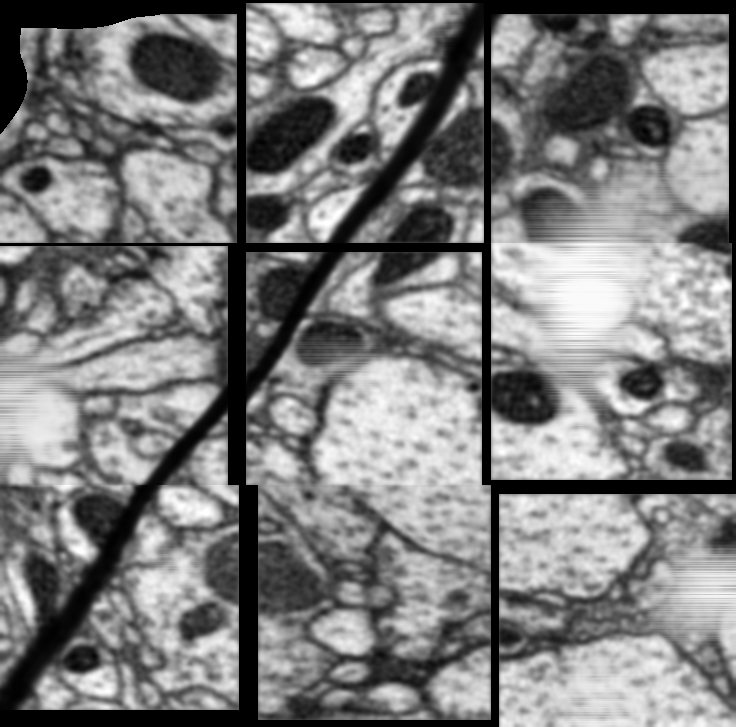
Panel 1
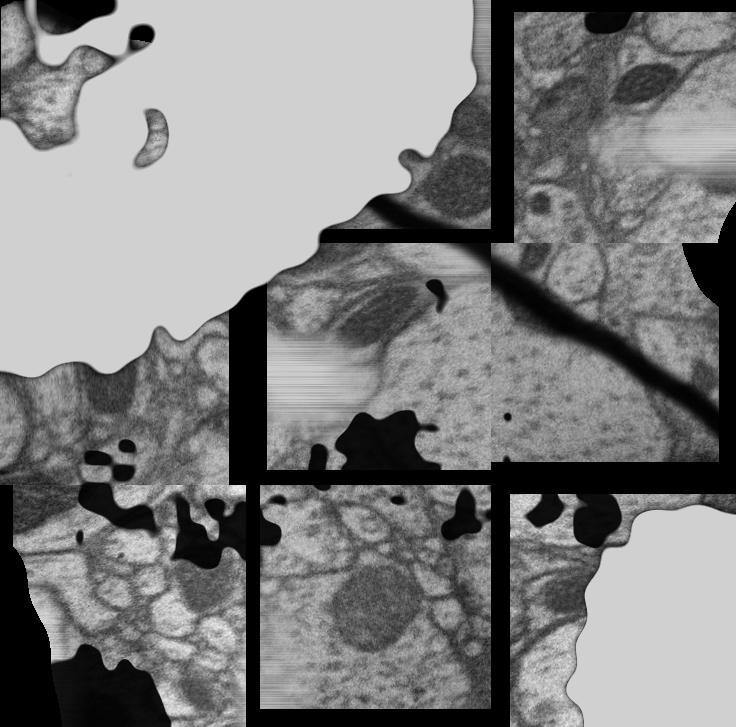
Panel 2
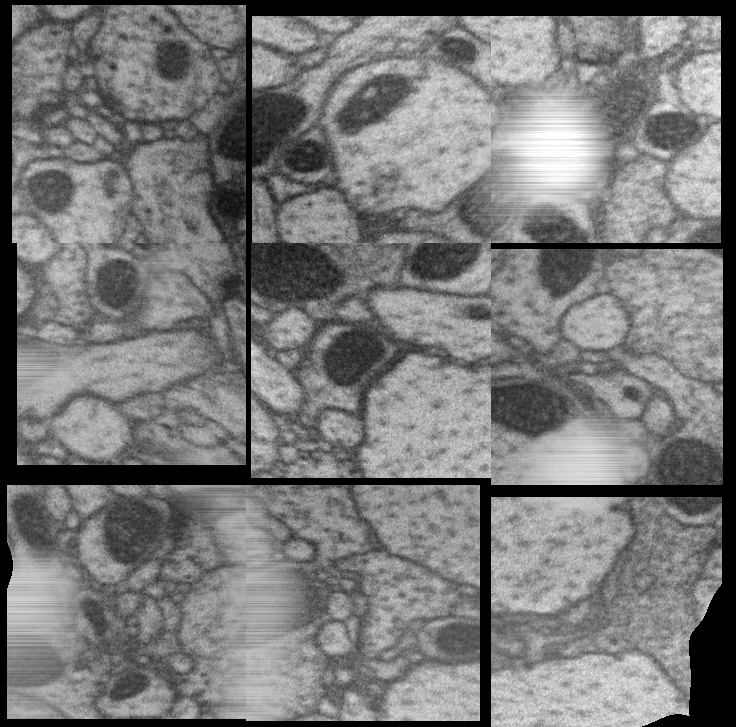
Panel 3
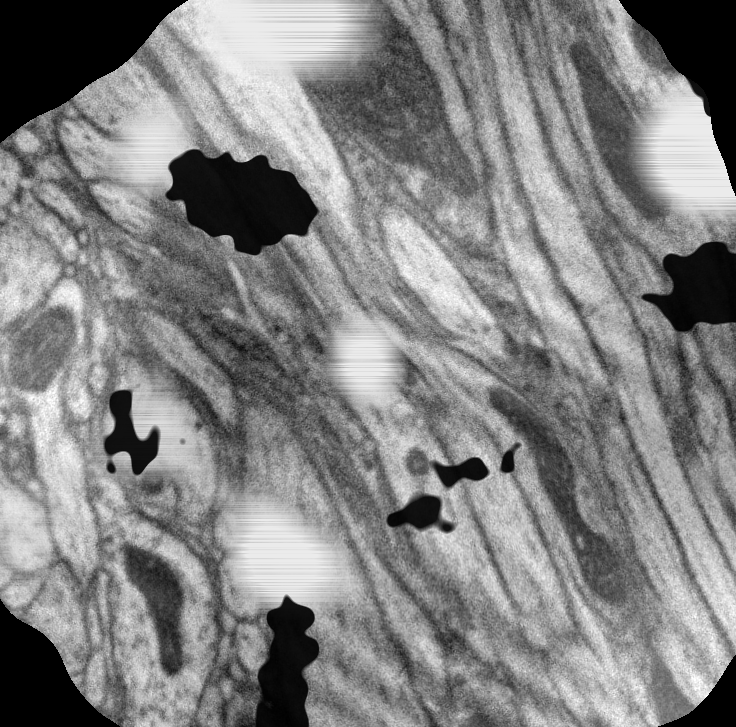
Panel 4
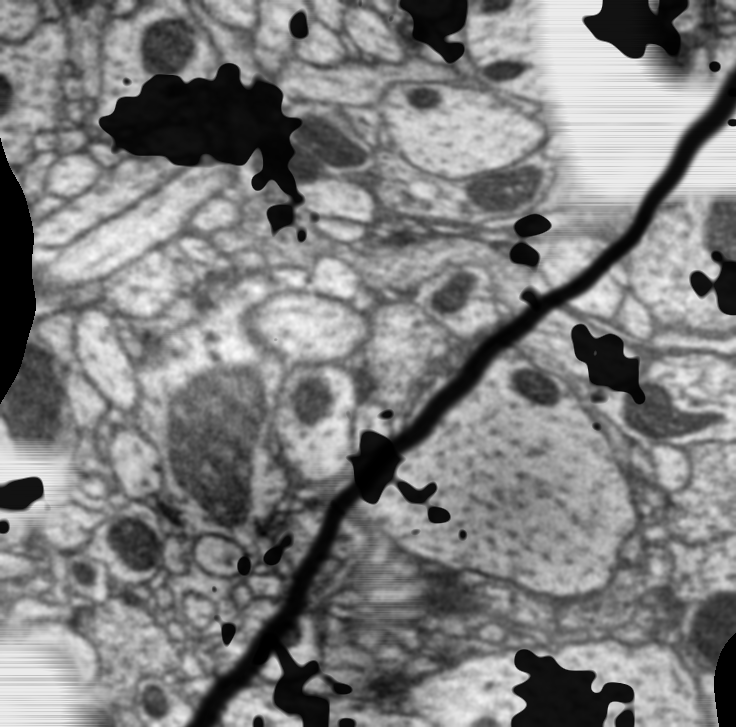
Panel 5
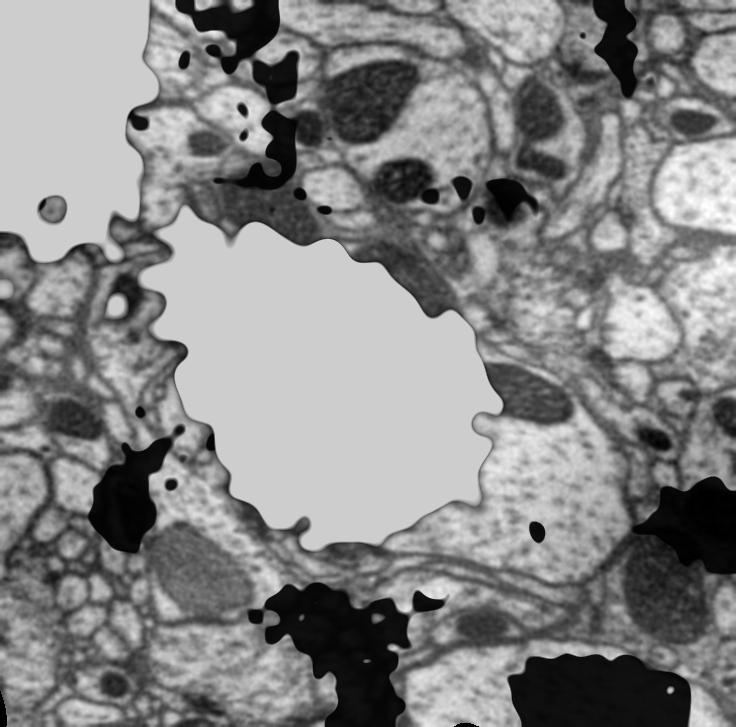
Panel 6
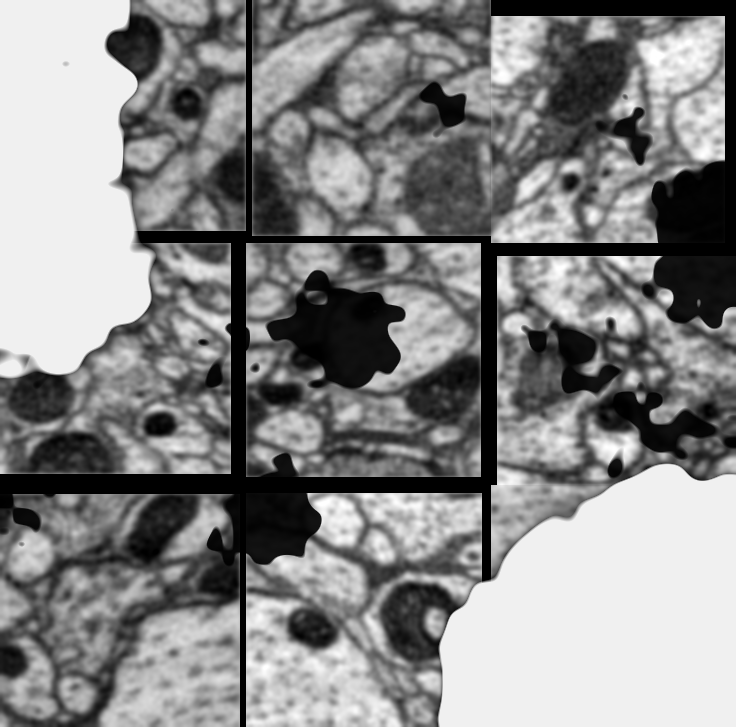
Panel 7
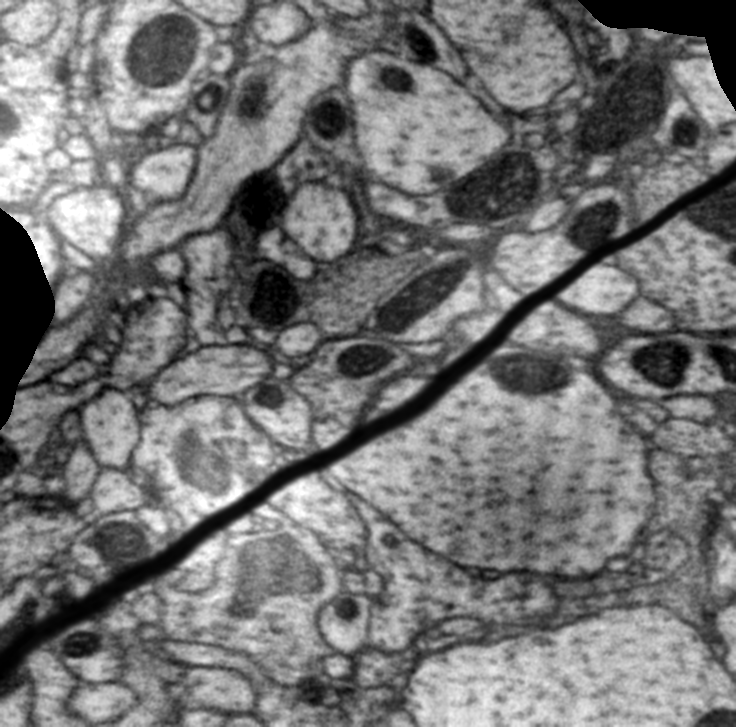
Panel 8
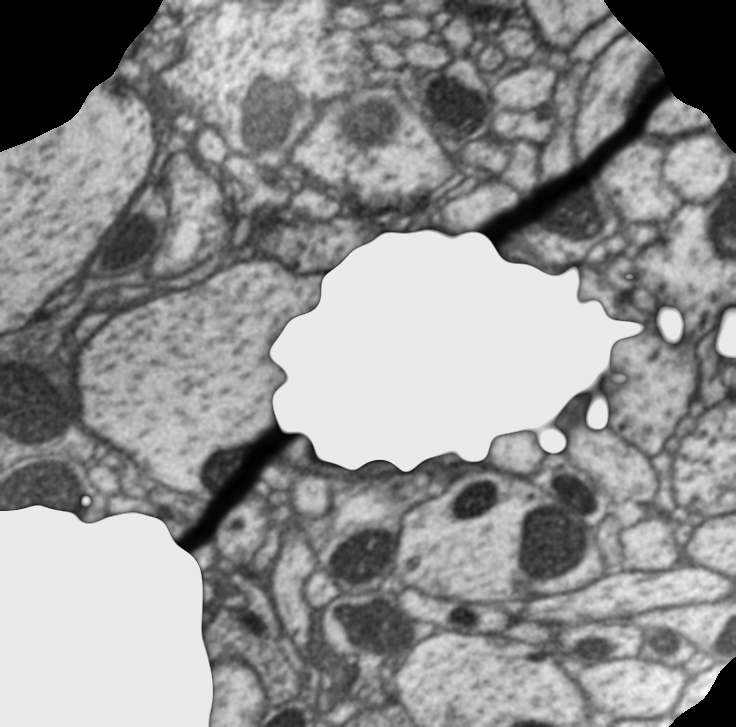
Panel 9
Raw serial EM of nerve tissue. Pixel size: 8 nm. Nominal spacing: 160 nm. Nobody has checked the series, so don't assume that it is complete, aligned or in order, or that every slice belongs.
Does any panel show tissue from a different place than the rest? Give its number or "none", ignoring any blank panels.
4

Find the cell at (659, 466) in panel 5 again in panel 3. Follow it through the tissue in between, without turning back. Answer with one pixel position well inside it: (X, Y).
(659, 416)

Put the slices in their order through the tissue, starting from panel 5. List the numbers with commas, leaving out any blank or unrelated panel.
5, 7, 8, 1, 3, 2, 9, 6

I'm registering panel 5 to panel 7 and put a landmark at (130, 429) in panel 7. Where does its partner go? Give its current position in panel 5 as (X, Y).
(126, 708)

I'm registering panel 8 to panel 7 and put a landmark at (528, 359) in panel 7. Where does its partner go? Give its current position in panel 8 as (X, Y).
(252, 550)

